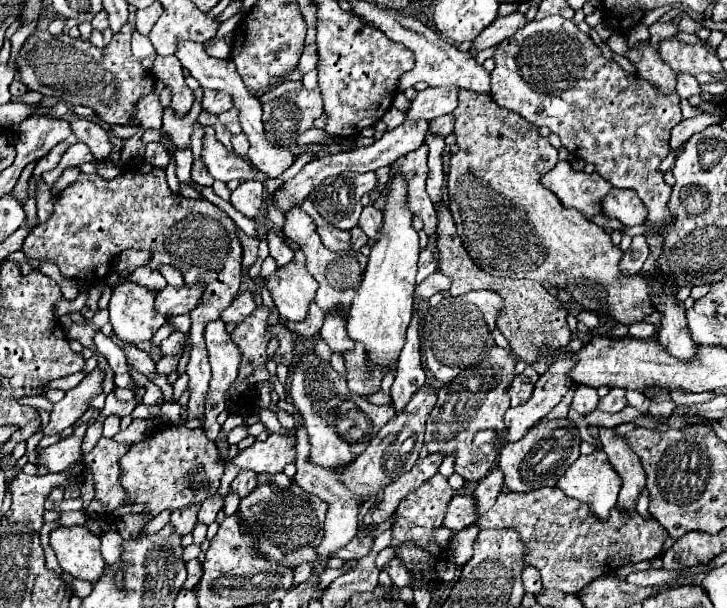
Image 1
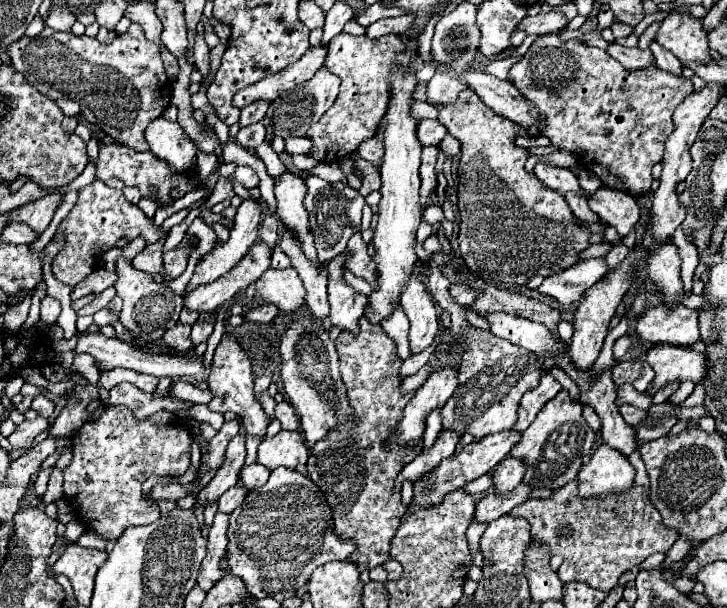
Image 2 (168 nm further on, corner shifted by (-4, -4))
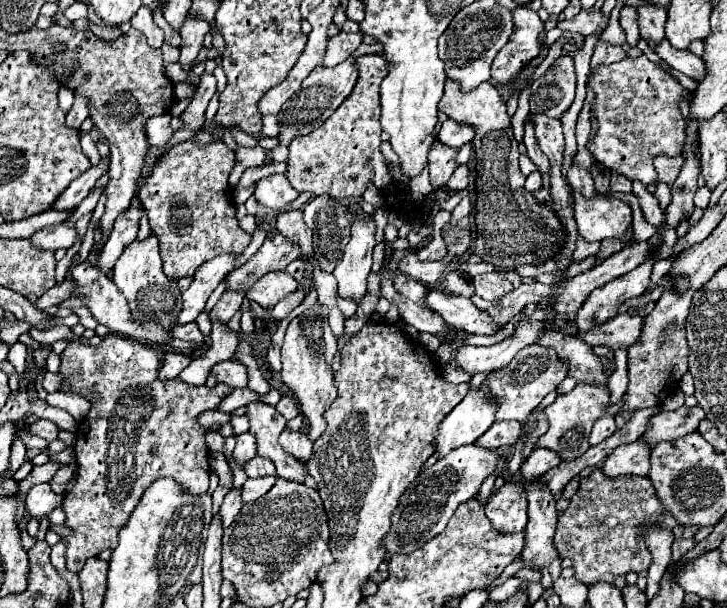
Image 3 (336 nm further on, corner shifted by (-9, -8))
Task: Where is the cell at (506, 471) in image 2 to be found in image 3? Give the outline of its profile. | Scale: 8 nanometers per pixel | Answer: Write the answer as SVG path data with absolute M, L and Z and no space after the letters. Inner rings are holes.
M539 447L537 451L533 451L533 455L521 465L521 477L539 477L543 473L547 473L549 469L557 467L561 463L559 455L551 449L543 449Z

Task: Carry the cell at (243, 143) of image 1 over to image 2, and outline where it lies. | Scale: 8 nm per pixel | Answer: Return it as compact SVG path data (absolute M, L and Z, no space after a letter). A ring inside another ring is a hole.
M254 123L254 125L248 125L248 127L240 129L236 133L234 141L244 149L254 151L260 143L264 143L264 139L266 139L266 127L262 123Z

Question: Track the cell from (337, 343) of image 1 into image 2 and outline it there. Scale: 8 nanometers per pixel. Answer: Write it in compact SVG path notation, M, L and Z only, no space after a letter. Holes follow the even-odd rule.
M344 253L332 259L328 265L328 301L330 301L330 323L348 331L352 335L358 333L358 319L360 311L364 311L364 295L356 293L350 285L342 279L344 267Z

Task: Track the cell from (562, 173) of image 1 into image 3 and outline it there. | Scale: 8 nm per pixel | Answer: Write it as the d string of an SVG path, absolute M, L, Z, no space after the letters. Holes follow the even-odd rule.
M527 117L527 119L525 119L525 139L523 139L523 143L525 143L525 147L527 147L529 159L537 165L537 169L539 169L541 173L547 173L547 171L549 171L549 157L539 149L533 127L535 127L535 125L533 125L533 119Z

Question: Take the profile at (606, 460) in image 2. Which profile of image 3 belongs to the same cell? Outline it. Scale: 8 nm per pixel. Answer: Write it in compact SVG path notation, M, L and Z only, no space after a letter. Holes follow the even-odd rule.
M637 439L627 445L619 445L603 463L603 471L609 477L617 475L647 475L649 473L651 447Z

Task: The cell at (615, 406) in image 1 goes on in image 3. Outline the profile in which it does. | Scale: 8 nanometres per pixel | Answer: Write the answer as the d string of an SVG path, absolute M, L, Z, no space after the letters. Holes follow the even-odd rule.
M695 405L691 407L681 407L677 411L661 411L659 415L653 417L653 423L649 431L643 435L651 447L661 443L663 439L679 439L689 433L695 433L699 423L705 419L705 411Z

